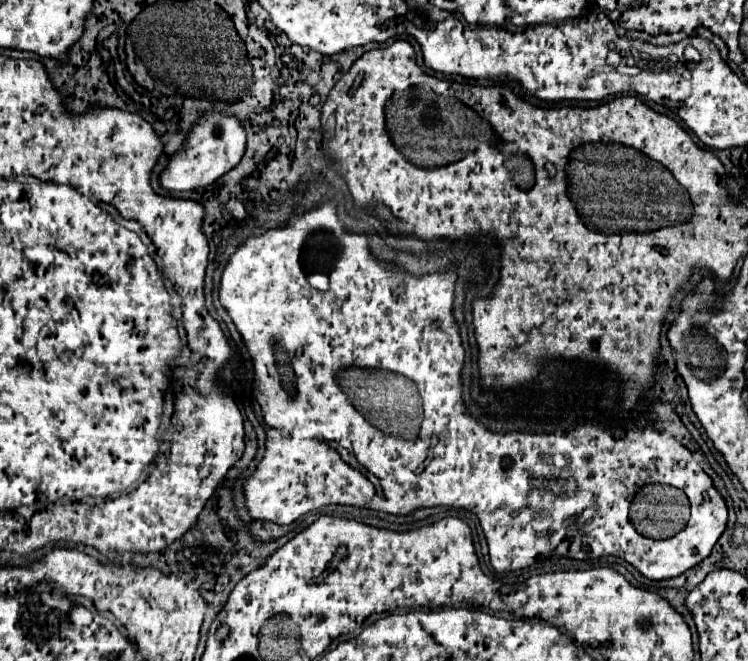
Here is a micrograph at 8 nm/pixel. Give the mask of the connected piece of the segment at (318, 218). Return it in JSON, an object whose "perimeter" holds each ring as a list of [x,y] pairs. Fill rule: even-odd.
{"perimeter":[[[326,202],[322,206],[318,206],[316,210],[310,210],[306,212],[304,216],[300,218],[292,218],[286,222],[284,228],[280,230],[272,230],[272,232],[266,232],[262,236],[250,236],[238,250],[236,254],[228,260],[224,272],[222,272],[222,280],[220,280],[220,302],[222,306],[228,310],[230,318],[234,320],[238,332],[242,334],[244,342],[246,342],[246,348],[254,360],[254,384],[258,386],[260,380],[268,380],[268,390],[264,396],[260,396],[260,406],[262,406],[262,418],[264,418],[264,424],[268,426],[268,440],[266,440],[266,454],[262,458],[262,462],[258,464],[256,472],[246,480],[244,484],[244,492],[246,492],[246,506],[250,510],[250,516],[256,518],[256,520],[272,520],[276,524],[292,524],[296,518],[300,518],[302,514],[310,512],[310,510],[319,510],[323,506],[330,504],[348,505],[355,506],[358,508],[370,508],[370,510],[378,510],[378,512],[386,512],[386,514],[400,514],[400,496],[404,496],[404,492],[408,492],[408,508],[404,508],[404,514],[416,510],[416,508],[426,508],[426,506],[448,506],[457,507],[460,509],[470,510],[478,516],[478,520],[482,522],[482,530],[486,534],[486,540],[488,540],[488,548],[490,548],[490,562],[494,566],[496,572],[506,572],[506,570],[520,570],[520,568],[526,568],[526,566],[532,566],[540,555],[554,550],[564,538],[570,540],[570,546],[568,546],[568,556],[570,558],[578,558],[578,560],[586,560],[586,558],[600,558],[600,556],[618,556],[626,562],[630,562],[636,570],[640,570],[646,578],[650,580],[664,580],[664,578],[674,578],[674,576],[680,576],[684,574],[686,570],[690,570],[692,566],[700,564],[714,548],[714,544],[718,542],[718,538],[722,536],[722,532],[726,530],[726,524],[728,524],[728,506],[724,502],[724,498],[720,496],[720,492],[714,488],[712,484],[712,478],[704,472],[704,468],[694,460],[692,452],[682,446],[674,436],[670,436],[668,432],[658,431],[653,424],[650,424],[643,428],[629,429],[626,432],[624,438],[616,438],[612,434],[612,430],[608,428],[600,428],[600,426],[592,426],[592,424],[586,424],[586,426],[578,426],[574,428],[572,432],[568,434],[492,434],[488,432],[486,428],[478,426],[468,414],[464,414],[464,406],[462,406],[462,388],[460,388],[460,370],[462,370],[462,364],[464,364],[464,348],[462,348],[462,342],[460,342],[460,334],[458,334],[458,326],[454,322],[454,316],[452,316],[452,302],[454,302],[454,282],[456,282],[456,274],[454,270],[450,268],[446,274],[430,274],[430,276],[422,276],[422,278],[414,278],[414,276],[404,276],[404,292],[400,292],[398,296],[398,290],[392,290],[390,286],[374,286],[378,284],[378,276],[382,268],[368,268],[368,270],[362,270],[362,246],[368,246],[368,240],[366,236],[352,236],[344,230],[342,222],[338,220],[336,216],[336,204],[334,202]],[[314,272],[322,272],[330,278],[330,288],[328,290],[316,290],[308,284],[308,274],[314,274]],[[276,348],[280,348],[286,356],[290,356],[290,364],[292,364],[292,370],[296,374],[296,392],[290,394],[284,386],[282,386],[282,374],[278,372],[278,360],[276,360]],[[350,366],[360,366],[360,368],[382,368],[382,370],[390,370],[394,374],[402,374],[406,378],[410,378],[412,382],[416,382],[418,386],[418,392],[422,396],[422,406],[424,406],[424,418],[422,418],[422,424],[420,424],[420,432],[414,440],[406,440],[406,438],[396,438],[396,436],[390,436],[390,434],[384,434],[382,430],[378,430],[376,426],[372,426],[362,412],[358,412],[352,402],[346,398],[346,394],[342,392],[342,388],[338,386],[338,372],[350,368]],[[340,450],[346,450],[346,454],[350,454],[354,458],[354,462],[344,462],[344,454]],[[356,466],[362,466],[366,472],[358,472]],[[654,482],[660,482],[660,484],[672,484],[680,490],[686,492],[688,500],[690,500],[690,506],[692,506],[692,514],[690,514],[690,522],[688,526],[668,538],[668,540],[654,540],[652,538],[646,538],[642,534],[636,532],[636,528],[632,526],[630,522],[630,504],[638,492],[638,488],[642,488],[644,484],[654,484]],[[538,510],[542,510],[554,520],[552,528],[544,530],[544,532],[536,532],[532,528],[532,520],[534,520],[534,514]]]}

